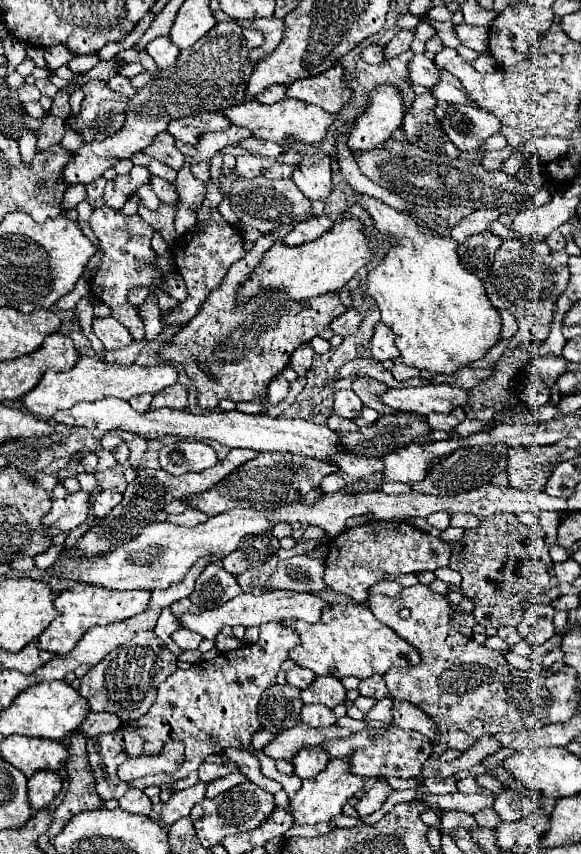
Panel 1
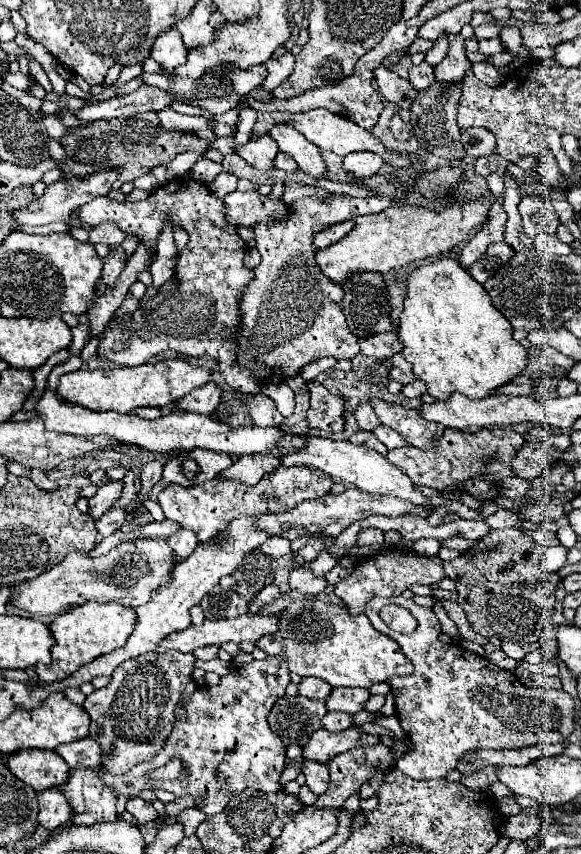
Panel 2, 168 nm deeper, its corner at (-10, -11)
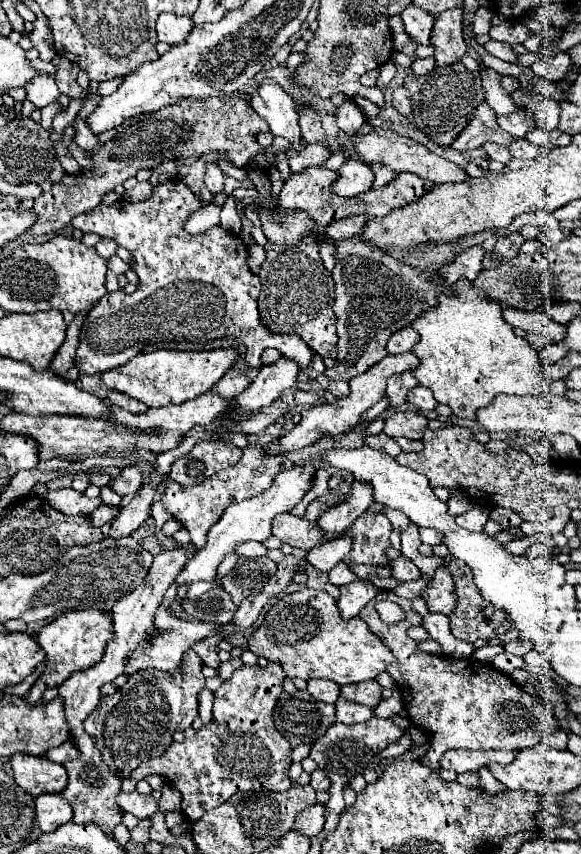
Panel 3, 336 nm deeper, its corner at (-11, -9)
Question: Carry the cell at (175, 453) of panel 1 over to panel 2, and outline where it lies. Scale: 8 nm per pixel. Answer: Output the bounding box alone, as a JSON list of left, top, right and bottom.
[163,449,231,485]

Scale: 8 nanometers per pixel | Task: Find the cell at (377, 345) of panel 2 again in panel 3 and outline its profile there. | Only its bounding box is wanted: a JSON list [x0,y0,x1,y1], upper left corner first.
[386,327,418,355]

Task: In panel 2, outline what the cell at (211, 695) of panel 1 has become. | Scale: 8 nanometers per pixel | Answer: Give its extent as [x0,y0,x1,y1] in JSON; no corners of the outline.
[101,655,289,817]

